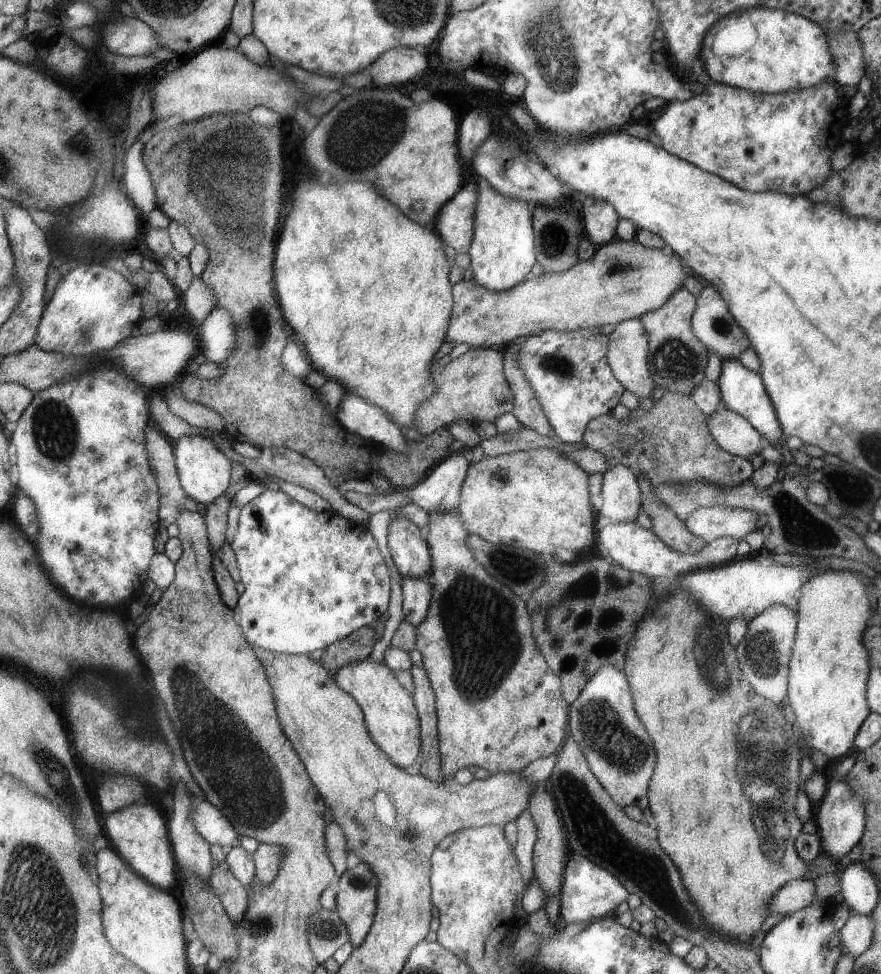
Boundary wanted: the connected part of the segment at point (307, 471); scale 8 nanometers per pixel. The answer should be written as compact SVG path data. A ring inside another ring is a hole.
M212 436L212 440L218 440L218 448L220 448L222 452L230 458L230 460L237 461L245 470L257 475L258 479L273 476L274 478L284 480L284 482L292 483L308 489L309 491L315 492L324 498L324 500L328 501L332 512L337 513L338 515L345 517L346 520L357 523L358 525L368 522L369 518L372 516L370 513L348 502L344 495L340 493L337 487L335 487L326 474L324 474L322 468L320 468L320 466L316 466L316 464L312 462L312 459L306 458L306 456L300 454L299 452L294 452L294 450L277 445L261 449L260 457L257 460L249 460L236 453L233 449L233 445L226 442L226 438L222 438L222 436Z

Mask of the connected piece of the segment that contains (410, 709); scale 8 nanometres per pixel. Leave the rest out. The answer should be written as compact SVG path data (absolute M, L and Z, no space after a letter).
M369 657L354 664L346 664L346 667L340 668L333 676L342 689L356 698L363 710L369 734L390 760L404 769L412 765L424 748L420 714L417 712L416 702L412 702L412 696L394 678L392 669L384 661L377 662Z

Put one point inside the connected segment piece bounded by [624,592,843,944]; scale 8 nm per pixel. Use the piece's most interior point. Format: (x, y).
(695, 705)

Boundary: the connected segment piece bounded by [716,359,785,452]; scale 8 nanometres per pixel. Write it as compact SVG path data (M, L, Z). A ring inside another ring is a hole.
M738 359L721 361L721 373L716 384L721 389L722 400L726 408L732 408L734 412L740 413L758 432L762 432L762 436L766 436L768 444L785 452L782 441L785 438L785 431L781 427L781 421L777 419L776 406L765 388L761 375L753 369L746 368ZM778 442L783 442L783 445L777 447Z

